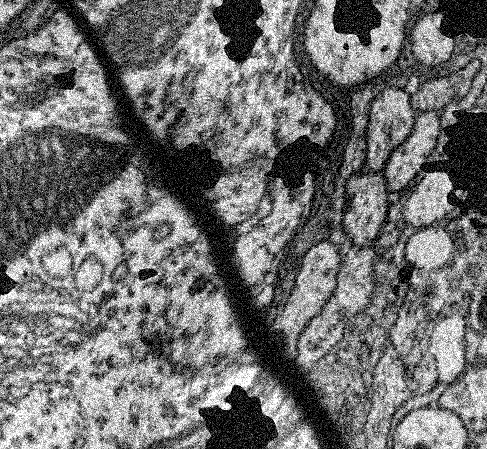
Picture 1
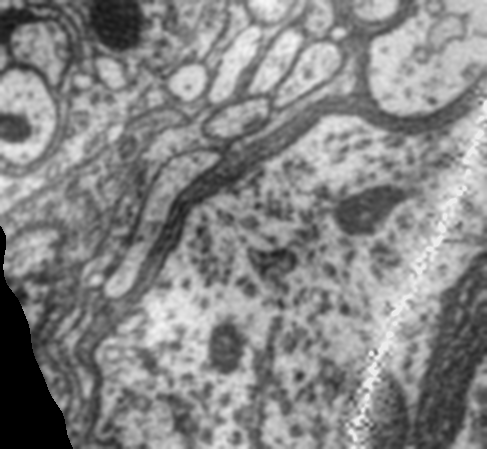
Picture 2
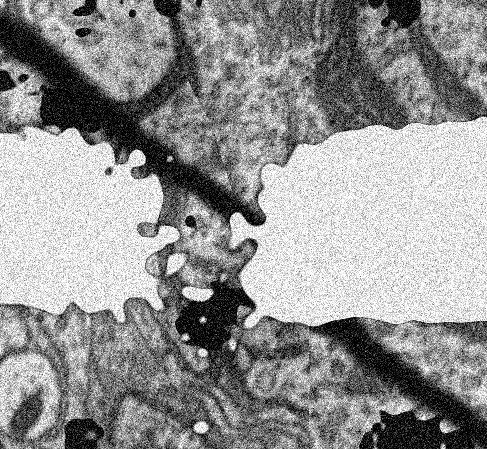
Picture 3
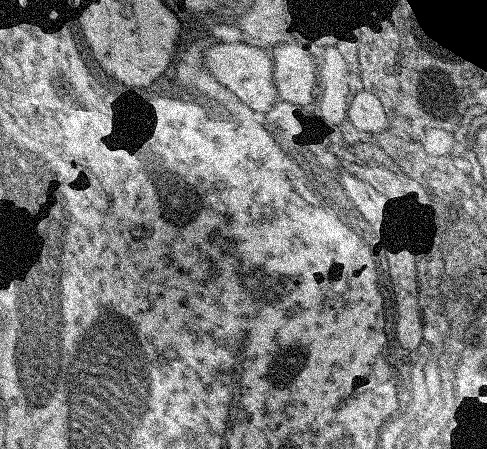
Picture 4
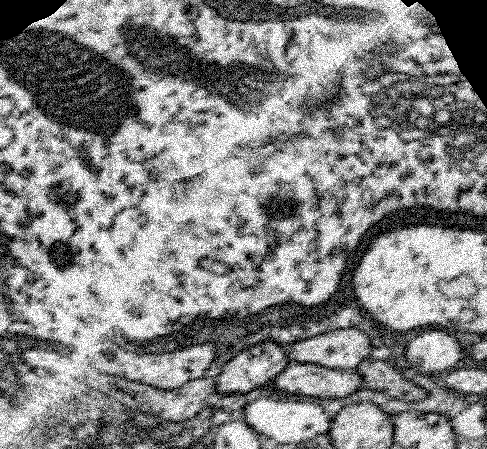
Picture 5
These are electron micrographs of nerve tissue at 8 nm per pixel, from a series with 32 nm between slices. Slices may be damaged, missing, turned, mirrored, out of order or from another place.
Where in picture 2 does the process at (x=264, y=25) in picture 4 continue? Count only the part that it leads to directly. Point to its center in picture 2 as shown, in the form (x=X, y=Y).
(x=320, y=14)

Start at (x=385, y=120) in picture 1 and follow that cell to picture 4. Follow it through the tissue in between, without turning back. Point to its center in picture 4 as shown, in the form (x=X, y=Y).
(x=242, y=66)

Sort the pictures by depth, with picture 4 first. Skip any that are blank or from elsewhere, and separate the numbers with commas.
4, 2, 3, 5, 1

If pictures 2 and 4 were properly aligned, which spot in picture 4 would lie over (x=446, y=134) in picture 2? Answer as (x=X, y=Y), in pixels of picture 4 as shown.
(x=90, y=88)

